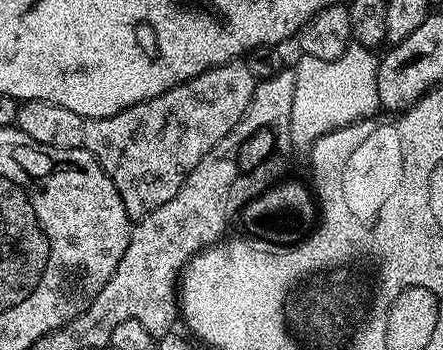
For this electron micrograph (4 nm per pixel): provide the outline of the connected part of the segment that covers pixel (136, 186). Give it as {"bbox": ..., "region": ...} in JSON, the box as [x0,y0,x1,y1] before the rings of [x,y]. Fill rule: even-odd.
{"bbox":[82,61,255,219],"region":[[[245,61],[213,66],[160,96],[116,112],[116,116],[89,119],[82,146],[104,168],[108,180],[116,184],[130,219],[143,218],[148,212],[156,212],[160,204],[168,204],[180,192],[192,168],[236,128],[246,114],[255,85]]]}

